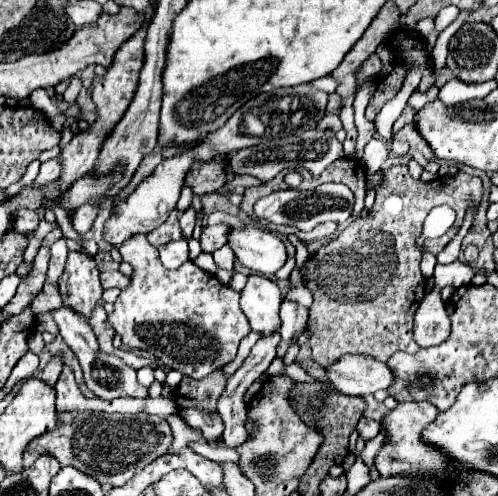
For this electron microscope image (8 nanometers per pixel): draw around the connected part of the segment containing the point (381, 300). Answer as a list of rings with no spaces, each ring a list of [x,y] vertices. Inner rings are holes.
[[[398,164],[390,166],[388,170],[382,170],[380,188],[376,188],[376,204],[368,212],[368,216],[356,218],[338,238],[322,246],[318,254],[312,256],[302,270],[306,286],[314,294],[308,322],[308,334],[310,334],[308,342],[312,348],[312,358],[326,368],[344,354],[368,354],[380,362],[386,362],[398,350],[416,352],[420,346],[412,338],[412,318],[420,300],[426,294],[426,280],[420,276],[422,254],[442,252],[444,246],[458,234],[466,212],[472,206],[478,206],[480,200],[482,200],[482,180],[466,172],[444,176],[432,182],[422,182],[414,180],[408,174],[408,166]],[[438,204],[452,206],[452,210],[456,212],[456,222],[444,236],[436,240],[424,240],[424,244],[418,246],[416,242],[422,236],[422,222],[428,216],[428,212]]]

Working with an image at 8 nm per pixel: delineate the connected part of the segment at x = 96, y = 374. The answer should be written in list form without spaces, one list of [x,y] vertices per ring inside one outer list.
[[[62,306],[62,308],[56,308],[52,310],[52,318],[54,322],[58,324],[60,328],[60,336],[64,338],[64,342],[74,350],[74,354],[78,356],[80,360],[80,366],[82,366],[82,372],[84,372],[84,382],[86,386],[100,398],[106,398],[106,400],[112,400],[112,398],[120,398],[120,396],[134,396],[134,398],[146,398],[146,388],[138,384],[136,380],[136,370],[126,366],[120,358],[116,356],[108,356],[108,354],[102,354],[100,348],[98,348],[98,342],[96,342],[96,336],[90,328],[90,324],[76,316],[74,310]]]

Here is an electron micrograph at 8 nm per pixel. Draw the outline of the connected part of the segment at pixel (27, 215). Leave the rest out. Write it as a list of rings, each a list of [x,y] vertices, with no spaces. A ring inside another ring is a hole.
[[[18,210],[18,212],[14,214],[14,224],[12,224],[12,228],[14,228],[16,232],[20,232],[20,234],[32,236],[32,234],[36,232],[38,224],[40,224],[40,216],[38,216],[36,212]]]

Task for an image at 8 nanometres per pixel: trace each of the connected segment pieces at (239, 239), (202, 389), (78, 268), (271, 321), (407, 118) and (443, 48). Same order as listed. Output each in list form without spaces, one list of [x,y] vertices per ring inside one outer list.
[[[244,226],[242,230],[232,228],[228,242],[232,244],[236,258],[256,274],[272,276],[288,258],[280,236],[256,226]]]
[[[224,370],[210,372],[202,380],[194,380],[184,376],[182,382],[176,386],[176,406],[178,408],[204,408],[204,412],[216,412],[216,404],[220,400],[220,392],[224,392],[224,384],[228,376]]]
[[[68,252],[68,262],[58,286],[64,304],[90,318],[96,302],[102,296],[100,270],[96,260],[84,252]]]
[[[256,274],[248,276],[248,282],[242,290],[240,306],[254,332],[260,332],[262,336],[278,332],[280,302],[282,302],[282,296],[276,282]]]
[[[407,103],[400,118],[398,118],[398,120],[396,120],[396,122],[394,123],[394,126],[392,127],[392,133],[396,133],[404,125],[413,122],[414,113],[415,112],[413,108]]]
[[[462,10],[460,16],[446,28],[438,34],[438,40],[434,44],[434,50],[432,50],[432,58],[434,58],[434,69],[439,72],[446,64],[446,56],[448,56],[448,42],[450,38],[462,28],[462,24],[468,20],[468,14],[470,10]]]

